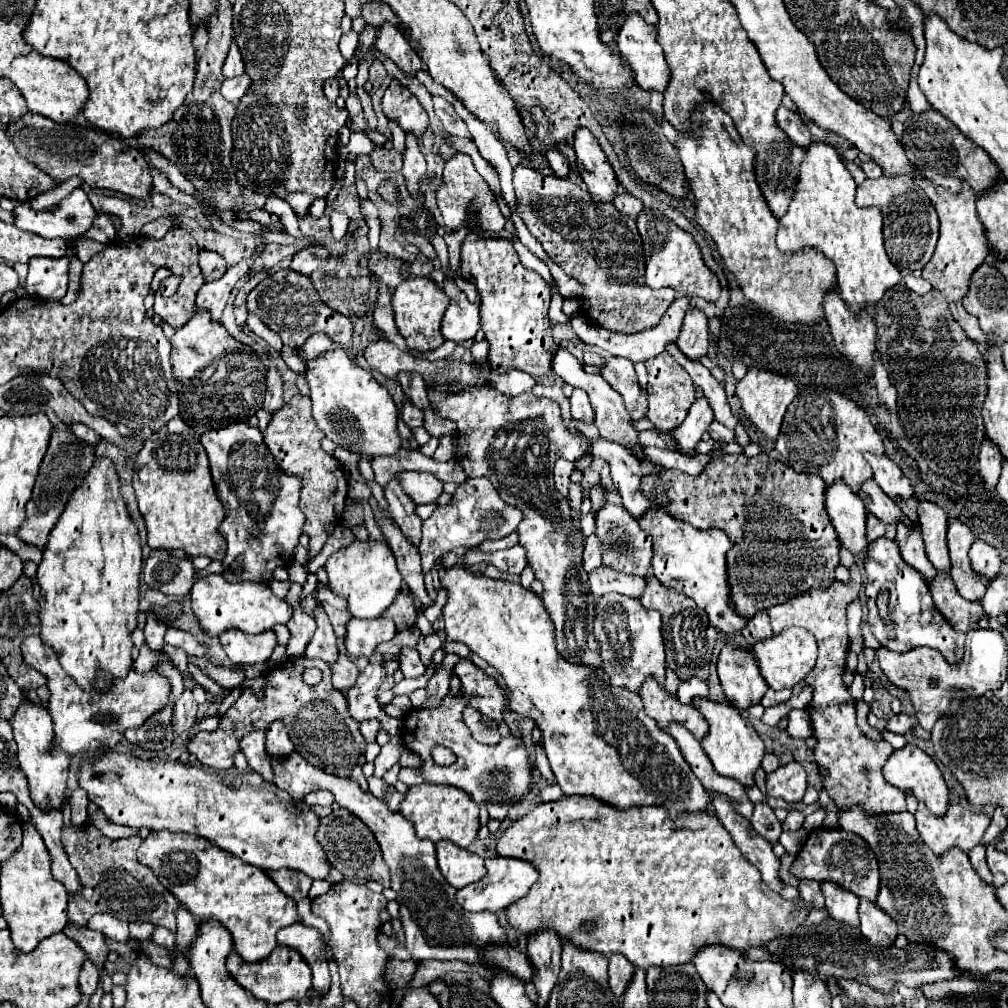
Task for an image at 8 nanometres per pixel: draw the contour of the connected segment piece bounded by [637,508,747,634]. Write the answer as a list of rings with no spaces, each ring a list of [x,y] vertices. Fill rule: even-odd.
[[[657,508],[647,510],[637,522],[653,538],[651,564],[653,564],[655,578],[663,586],[673,588],[689,596],[691,600],[695,600],[697,606],[707,612],[709,622],[717,630],[725,634],[735,634],[743,630],[747,620],[739,616],[729,602],[729,588],[727,588],[727,578],[725,578],[725,554],[731,548],[731,542],[727,534],[719,528],[711,528],[711,530],[693,528],[691,524],[671,518],[665,510],[657,510]]]

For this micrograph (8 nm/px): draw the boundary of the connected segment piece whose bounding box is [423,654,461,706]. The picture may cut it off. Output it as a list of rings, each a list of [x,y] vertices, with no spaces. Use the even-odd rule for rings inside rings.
[[[445,654],[441,668],[433,674],[433,678],[427,684],[429,690],[429,700],[423,706],[439,706],[439,702],[443,700],[443,696],[449,692],[449,682],[453,676],[453,668],[461,658],[457,654]]]

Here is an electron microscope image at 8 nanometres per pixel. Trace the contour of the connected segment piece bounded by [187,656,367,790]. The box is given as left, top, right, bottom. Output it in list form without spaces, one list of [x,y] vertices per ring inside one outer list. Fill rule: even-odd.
[[[307,656],[289,658],[281,662],[277,670],[271,672],[263,698],[255,698],[249,690],[241,692],[237,702],[221,716],[219,728],[215,732],[197,732],[189,740],[187,750],[195,754],[203,766],[231,768],[233,754],[237,752],[237,738],[241,738],[245,732],[263,730],[277,718],[285,722],[289,738],[295,744],[295,750],[301,752],[307,762],[327,770],[329,774],[353,778],[355,782],[361,784],[363,790],[367,790],[365,776],[361,772],[361,766],[365,764],[365,740],[359,734],[359,724],[347,712],[345,694],[331,684],[329,664],[321,660],[311,660]],[[311,666],[323,672],[323,680],[317,686],[309,686],[303,682],[303,670]],[[321,702],[327,706],[317,706]]]

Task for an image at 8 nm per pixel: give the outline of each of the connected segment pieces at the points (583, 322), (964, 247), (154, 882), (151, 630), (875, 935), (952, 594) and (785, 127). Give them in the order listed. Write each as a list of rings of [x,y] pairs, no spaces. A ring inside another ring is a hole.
[[[679,296],[673,300],[673,304],[665,310],[663,318],[659,320],[657,326],[651,326],[647,330],[641,330],[641,332],[635,332],[635,334],[619,334],[619,332],[613,332],[613,330],[607,330],[607,328],[601,328],[601,326],[595,326],[591,322],[587,322],[587,318],[583,318],[581,314],[577,314],[573,318],[573,328],[577,332],[577,336],[581,340],[585,340],[587,344],[591,342],[593,346],[599,346],[601,350],[613,354],[613,356],[623,356],[623,358],[629,358],[633,364],[637,362],[647,362],[649,358],[661,354],[665,350],[665,344],[667,342],[673,342],[677,340],[677,334],[679,334],[679,328],[681,328],[681,322],[683,322],[683,316],[685,312],[689,310],[689,298],[687,296]],[[589,330],[591,330],[591,338],[589,338]]]
[[[919,178],[917,184],[931,198],[931,202],[933,202],[937,214],[939,214],[939,222],[941,222],[941,236],[939,236],[933,258],[923,268],[923,278],[929,280],[933,284],[933,288],[939,290],[949,300],[949,310],[951,310],[953,318],[961,324],[961,328],[965,330],[965,334],[971,340],[989,342],[989,336],[977,326],[977,318],[973,318],[961,304],[961,298],[967,294],[967,286],[969,286],[969,278],[971,278],[973,270],[981,262],[985,262],[985,258],[989,254],[989,242],[987,242],[987,236],[985,236],[985,228],[983,228],[983,224],[977,216],[977,210],[975,210],[977,194],[973,194],[971,186],[967,186],[965,182],[963,182],[961,192],[957,192],[957,194],[951,194],[941,186],[935,186],[927,178]]]
[[[63,826],[61,844],[69,856],[71,866],[79,874],[81,892],[69,894],[69,922],[75,926],[87,926],[89,918],[95,914],[111,914],[125,922],[151,922],[155,926],[177,930],[175,914],[177,900],[173,894],[157,880],[149,866],[139,864],[137,850],[141,838],[135,834],[125,840],[111,840],[103,836],[97,828],[87,826],[79,834],[75,826]],[[89,840],[89,842],[87,842]]]
[[[151,614],[147,616],[147,626],[145,626],[145,640],[147,640],[147,646],[153,650],[153,652],[163,652],[163,646],[165,646],[165,630],[167,626],[159,620],[155,620]]]
[[[861,898],[859,904],[859,916],[861,916],[861,934],[877,946],[891,946],[897,938],[897,924],[889,914],[885,914],[875,902],[869,902],[867,898]]]
[[[937,570],[929,586],[933,600],[937,602],[937,608],[941,610],[941,614],[945,614],[945,618],[949,618],[949,622],[953,622],[953,626],[957,626],[963,632],[989,626],[981,602],[969,602],[961,598],[947,572]]]
[[[779,106],[779,110],[775,112],[775,120],[777,120],[777,126],[779,126],[793,142],[797,142],[797,146],[805,148],[805,146],[811,142],[809,130],[805,128],[805,124],[801,122],[801,118],[799,118],[793,110],[789,110],[789,108],[785,108],[785,106]]]

